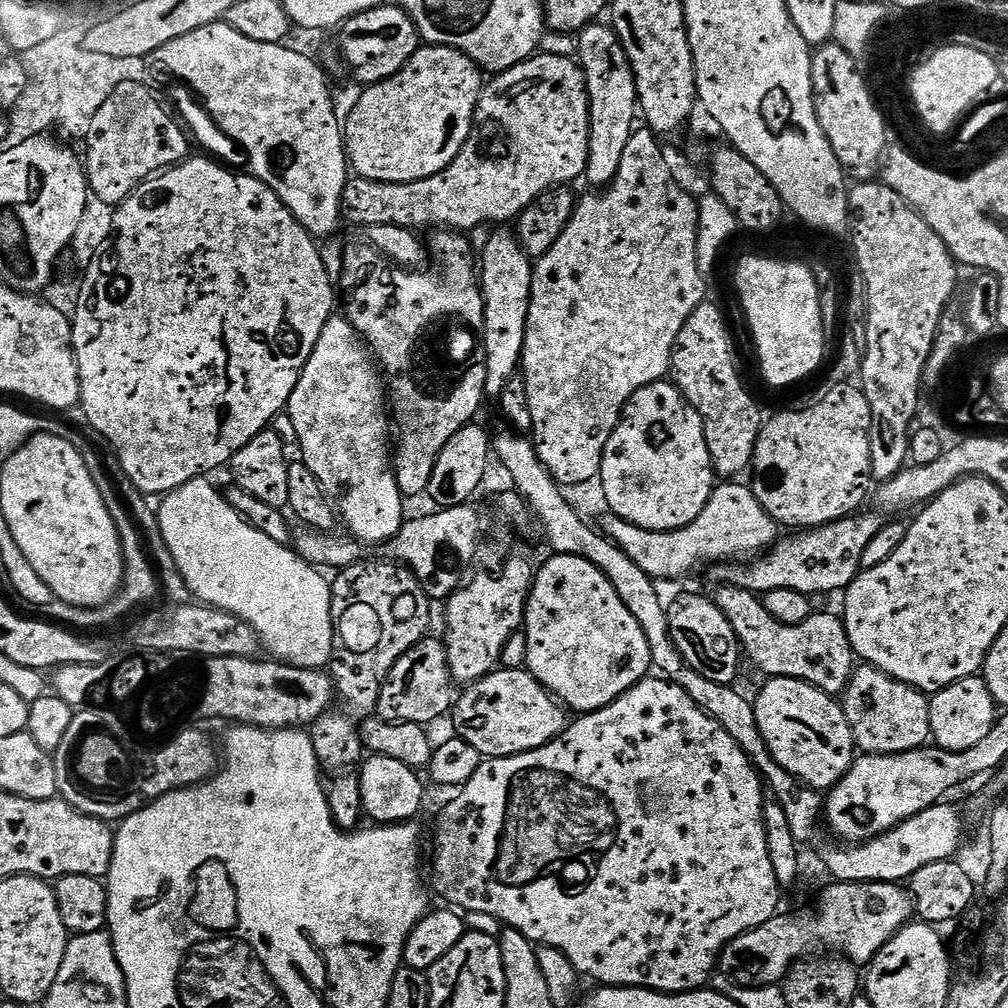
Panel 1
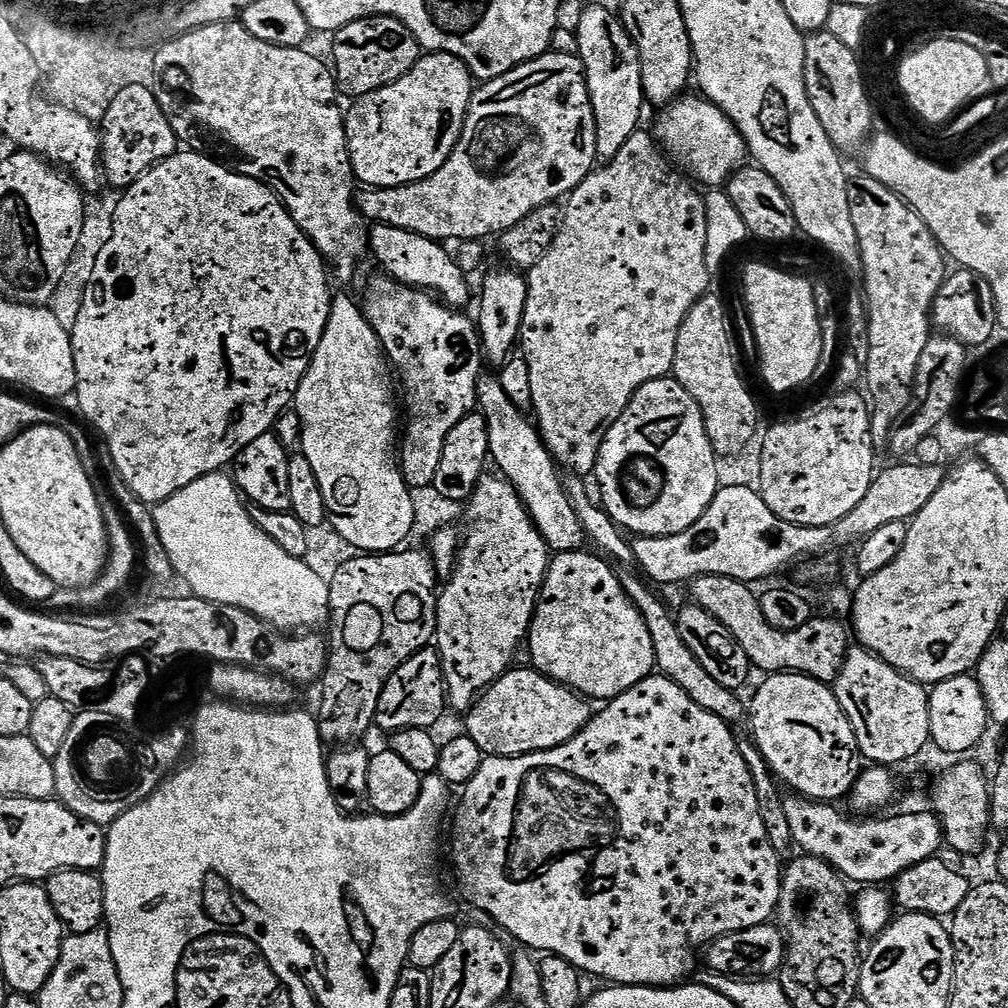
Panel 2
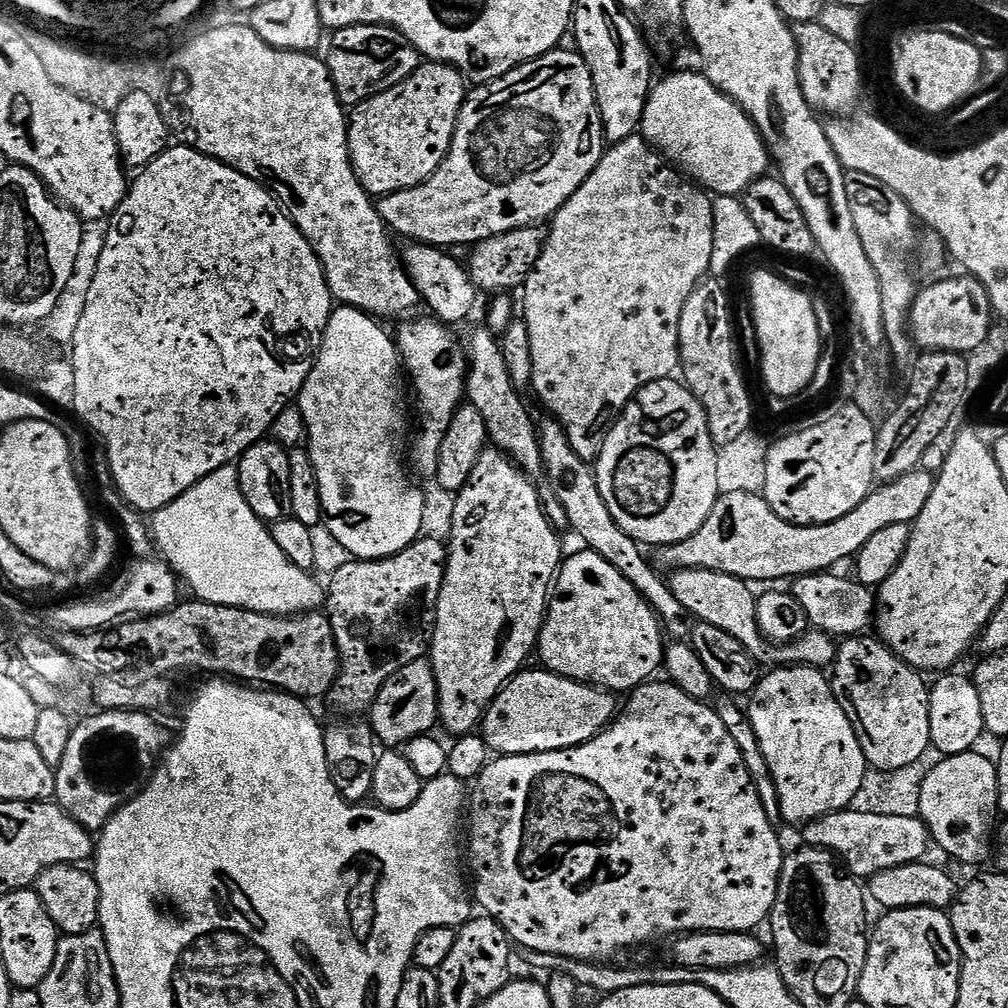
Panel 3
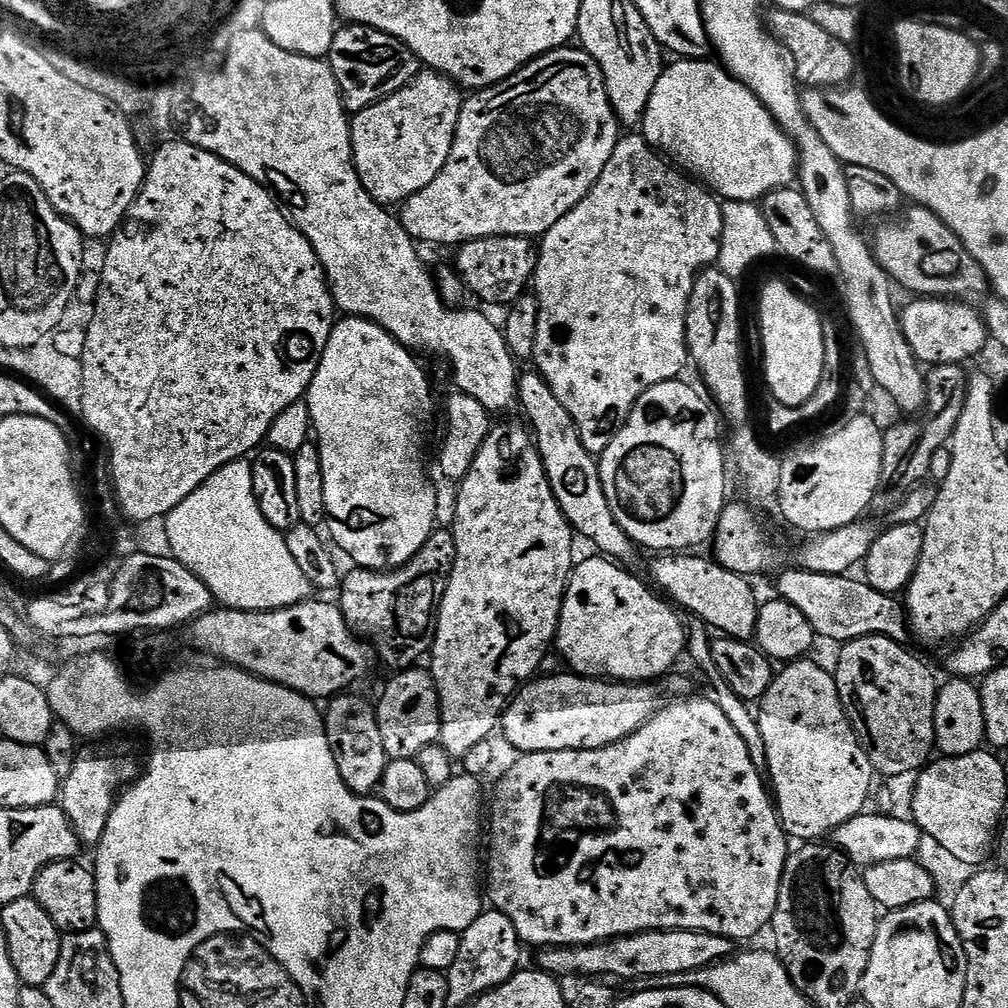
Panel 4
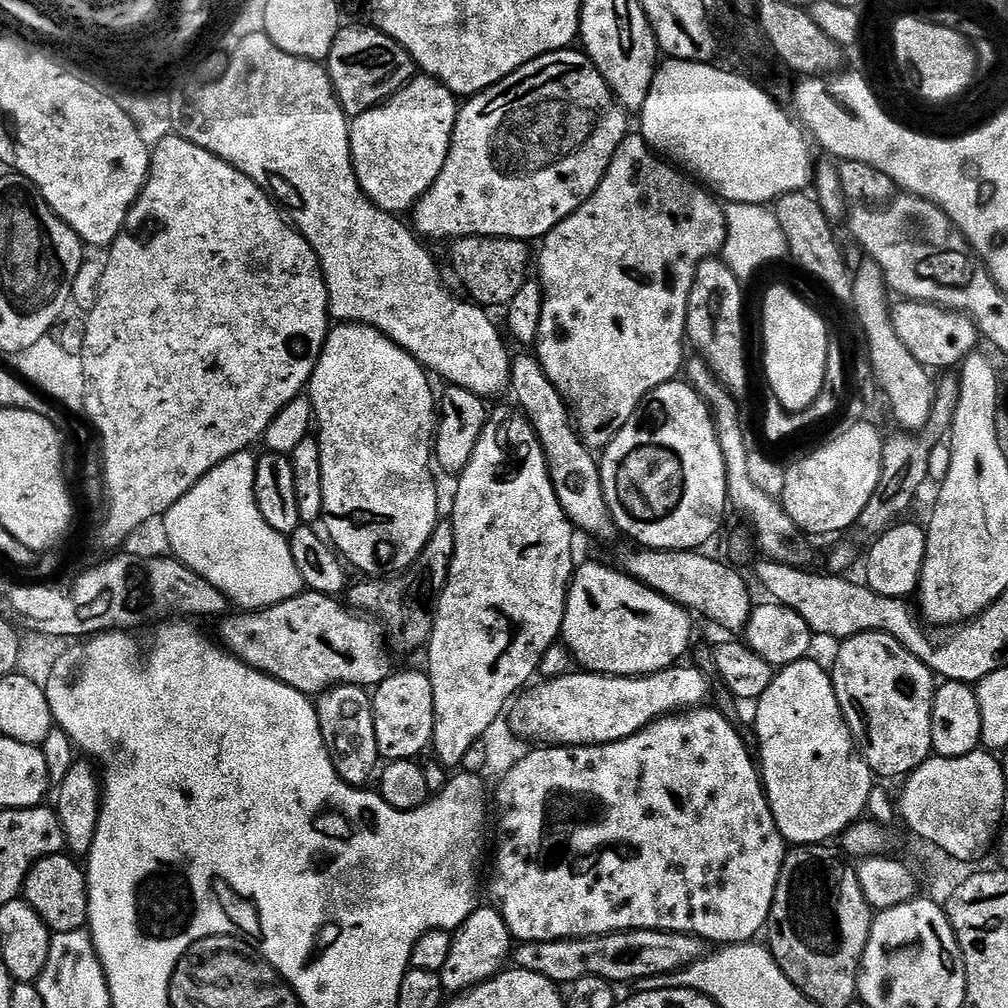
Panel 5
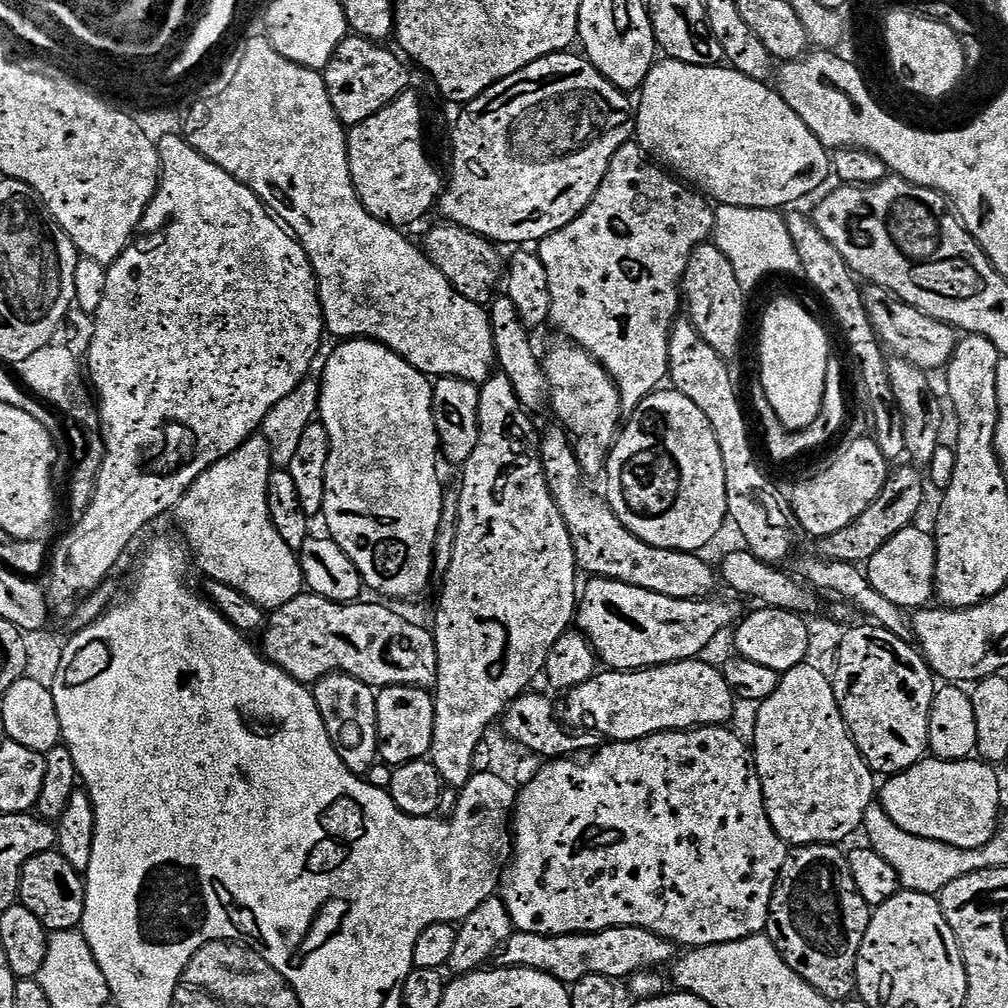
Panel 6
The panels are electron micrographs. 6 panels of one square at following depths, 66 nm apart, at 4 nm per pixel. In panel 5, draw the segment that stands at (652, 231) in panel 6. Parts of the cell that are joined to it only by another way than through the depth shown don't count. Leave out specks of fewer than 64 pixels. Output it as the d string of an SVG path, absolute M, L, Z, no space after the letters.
M629 134L618 146L602 182L594 190L594 194L579 208L574 210L559 224L543 237L540 248L540 273L538 279L544 290L544 305L542 306L542 322L538 330L538 338L534 345L534 355L540 361L546 374L552 380L563 382L563 380L580 380L584 387L581 394L580 416L578 412L578 431L589 449L603 449L630 422L634 410L654 390L663 384L673 383L676 376L686 364L686 356L680 351L686 348L686 333L688 330L688 299L694 282L696 267L703 260L715 257L723 253L726 242L726 218L721 201L709 189L701 186L695 179L689 178L683 171L677 170L671 163L665 162L657 153L649 148L643 135Z

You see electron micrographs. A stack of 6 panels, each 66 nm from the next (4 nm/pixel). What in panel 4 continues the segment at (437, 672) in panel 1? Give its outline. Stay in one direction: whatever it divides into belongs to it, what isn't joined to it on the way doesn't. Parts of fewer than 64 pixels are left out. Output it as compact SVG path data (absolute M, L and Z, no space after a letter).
M412 666L400 670L384 688L380 701L374 707L378 718L378 730L382 734L382 746L389 761L416 758L424 747L430 747L440 738L440 699L431 671Z

